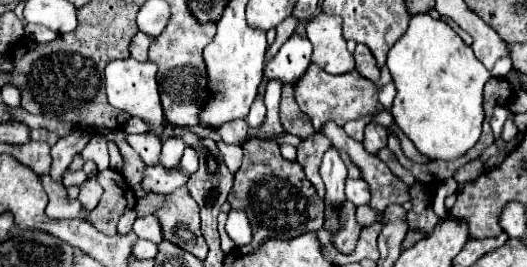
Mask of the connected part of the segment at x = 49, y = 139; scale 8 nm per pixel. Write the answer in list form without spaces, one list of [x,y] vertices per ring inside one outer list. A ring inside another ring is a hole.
[[[34,129],[30,132],[32,140],[41,140],[47,142],[50,146],[53,146],[59,139],[59,137],[45,129]]]

